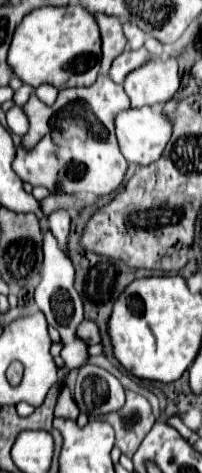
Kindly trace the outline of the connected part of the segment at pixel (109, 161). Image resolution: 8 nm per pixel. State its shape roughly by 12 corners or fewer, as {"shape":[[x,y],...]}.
{"shape":[[100,75],[90,87],[36,95],[24,105],[30,131],[50,135],[64,193],[114,193],[128,161],[116,113],[122,85]]}

